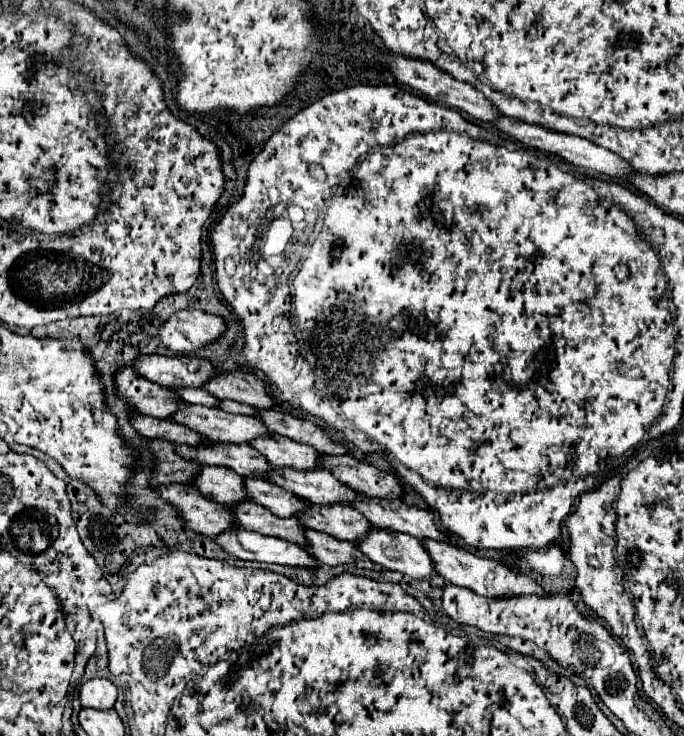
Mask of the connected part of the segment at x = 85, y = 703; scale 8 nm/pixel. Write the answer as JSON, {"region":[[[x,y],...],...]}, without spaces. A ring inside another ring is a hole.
{"region":[[[93,678],[81,686],[79,700],[83,708],[113,708],[117,700],[117,688],[109,680]]]}

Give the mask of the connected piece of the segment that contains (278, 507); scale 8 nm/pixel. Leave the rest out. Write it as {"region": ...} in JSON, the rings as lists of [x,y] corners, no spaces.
{"region":[[[245,478],[245,482],[247,482],[247,490],[251,490],[251,500],[259,502],[261,506],[267,506],[279,518],[291,518],[309,508],[309,504],[303,498],[275,486],[269,480],[255,482],[255,478]]]}

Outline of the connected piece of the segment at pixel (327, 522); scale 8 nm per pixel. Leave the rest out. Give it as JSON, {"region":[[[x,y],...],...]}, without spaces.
{"region":[[[311,506],[311,514],[303,514],[299,522],[347,542],[363,540],[371,530],[371,522],[351,506]]]}

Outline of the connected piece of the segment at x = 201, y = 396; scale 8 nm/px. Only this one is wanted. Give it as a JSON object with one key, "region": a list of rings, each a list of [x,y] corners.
{"region":[[[175,390],[175,394],[183,394],[183,398],[187,398],[187,402],[191,404],[201,404],[201,406],[211,406],[211,408],[217,408],[221,402],[207,390]]]}

